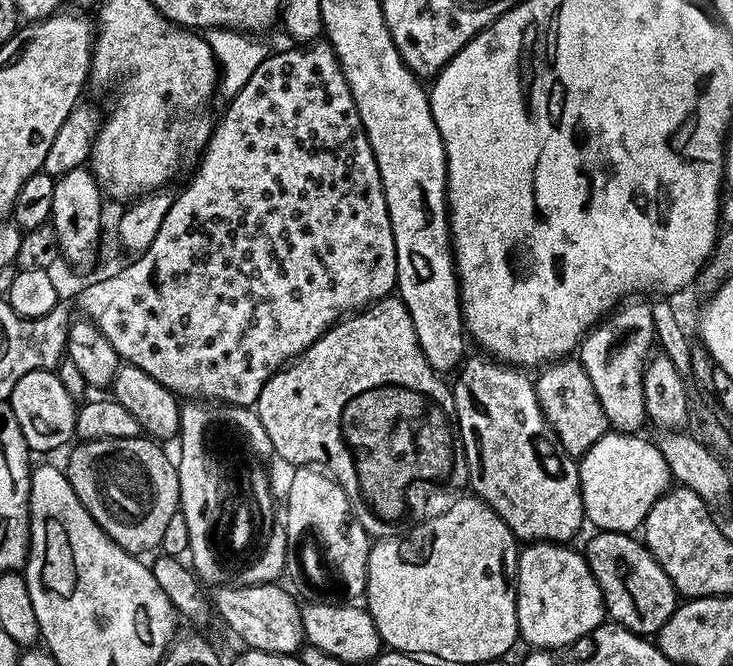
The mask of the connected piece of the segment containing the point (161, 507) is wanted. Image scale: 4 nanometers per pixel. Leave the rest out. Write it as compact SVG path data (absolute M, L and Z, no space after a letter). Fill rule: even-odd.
M107 436L101 440L86 440L77 443L77 448L68 456L66 471L74 494L82 506L98 522L98 526L118 546L133 554L144 554L159 549L162 533L170 518L181 511L180 472L172 465L172 460L163 452L161 445L151 438L138 436Z

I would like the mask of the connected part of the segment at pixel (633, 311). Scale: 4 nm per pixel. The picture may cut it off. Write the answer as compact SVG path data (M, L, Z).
M625 299L623 303L621 303L619 307L615 309L615 311L605 316L595 328L589 330L589 332L584 336L584 339L581 340L578 349L578 359L580 365L584 367L586 374L590 374L590 383L592 383L594 386L594 394L598 394L598 402L602 402L602 410L606 414L609 425L611 425L611 427L617 432L626 432L629 434L639 433L641 431L640 427L642 427L643 424L646 424L646 417L644 414L644 399L642 398L642 378L644 377L644 365L648 363L650 359L650 353L653 351L651 348L654 348L654 345L656 344L656 331L654 330L654 318L652 317L651 307L649 307L647 303L644 305L640 300L643 299Z

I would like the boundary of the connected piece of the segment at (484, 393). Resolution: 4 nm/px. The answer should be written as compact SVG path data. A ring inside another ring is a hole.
M469 355L461 363L454 376L456 381L450 384L471 491L496 511L517 541L549 544L572 542L580 527L586 524L580 493L579 463L566 454L554 430L546 422L538 406L533 377L519 367L505 366L495 358L475 355Z

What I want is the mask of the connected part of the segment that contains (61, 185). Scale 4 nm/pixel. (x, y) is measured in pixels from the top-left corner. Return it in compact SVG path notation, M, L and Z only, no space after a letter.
M87 167L75 168L68 174L57 176L55 182L50 225L57 236L59 255L72 264L88 264L96 256L100 223L104 220L104 208L100 205L100 186Z

